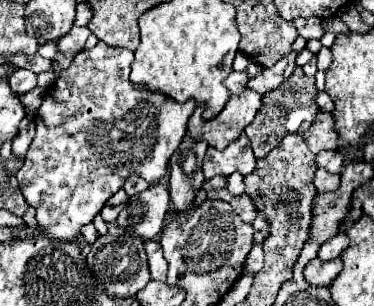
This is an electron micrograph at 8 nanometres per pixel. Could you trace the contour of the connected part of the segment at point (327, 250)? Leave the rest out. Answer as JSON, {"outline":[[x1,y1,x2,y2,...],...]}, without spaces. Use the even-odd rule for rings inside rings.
{"outline":[[336,233,332,239,328,239,320,251,318,251,318,257,322,261,328,261,328,259,336,259,344,249,348,247,348,237,344,233]]}

